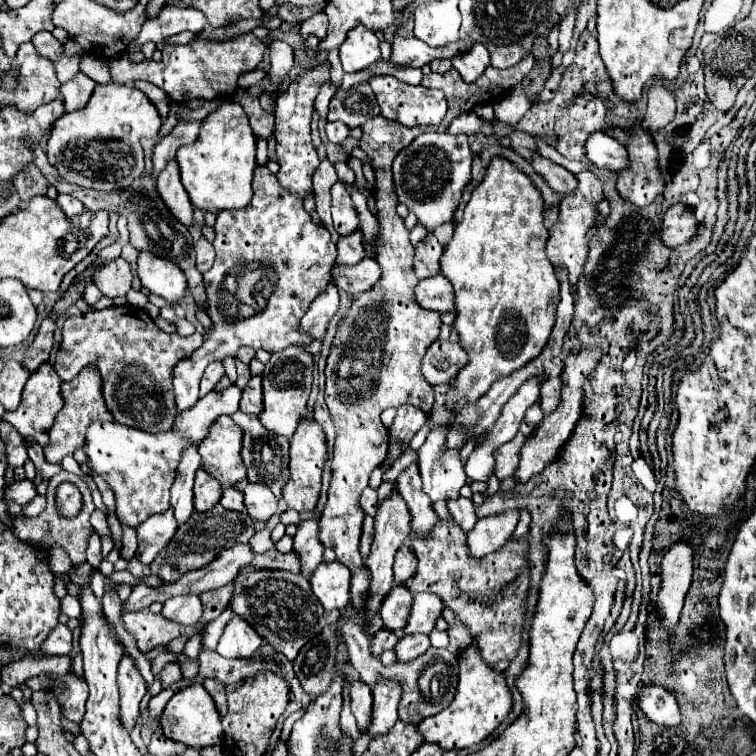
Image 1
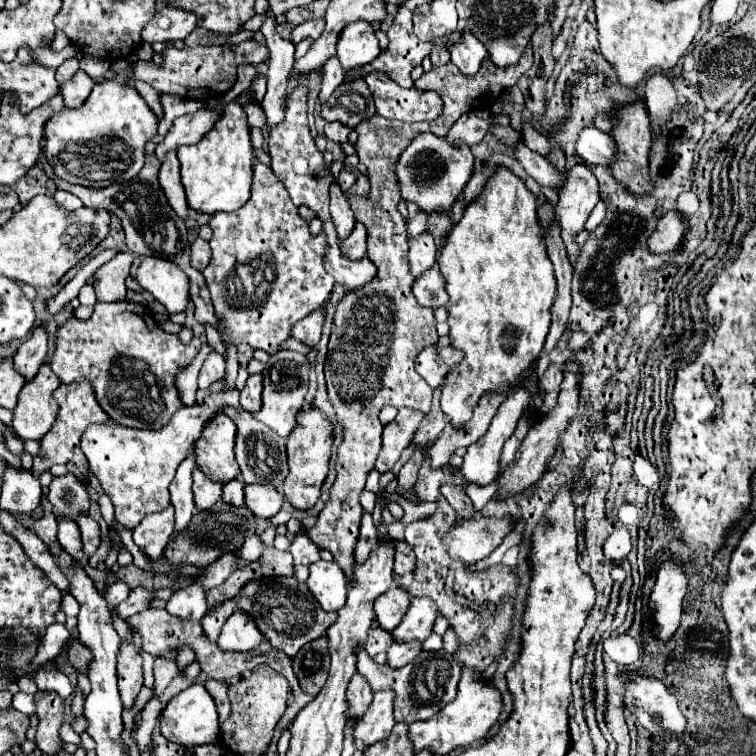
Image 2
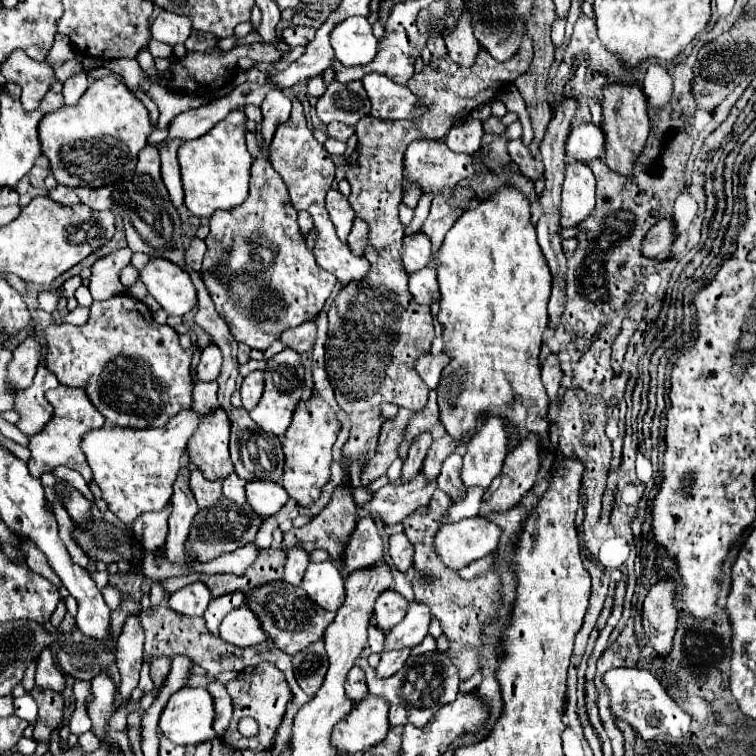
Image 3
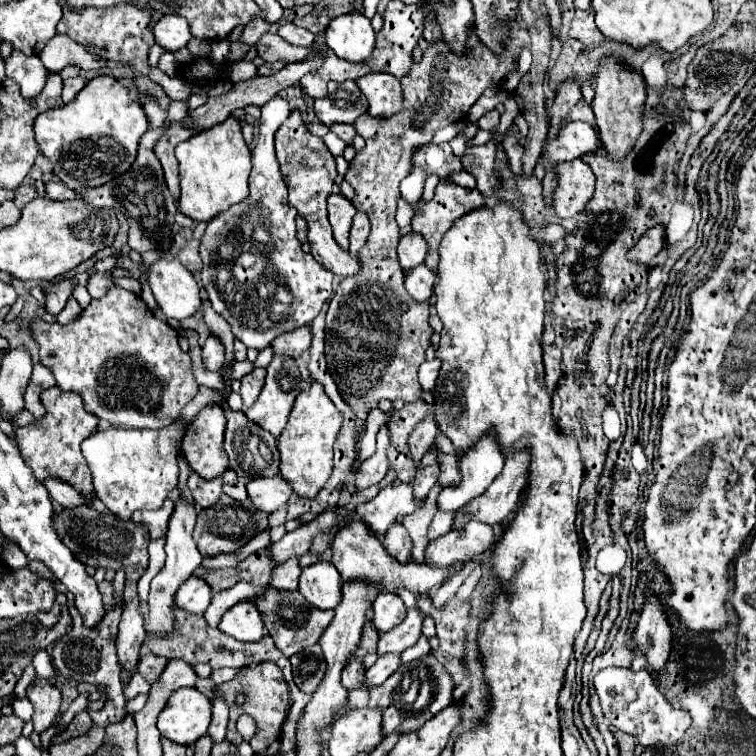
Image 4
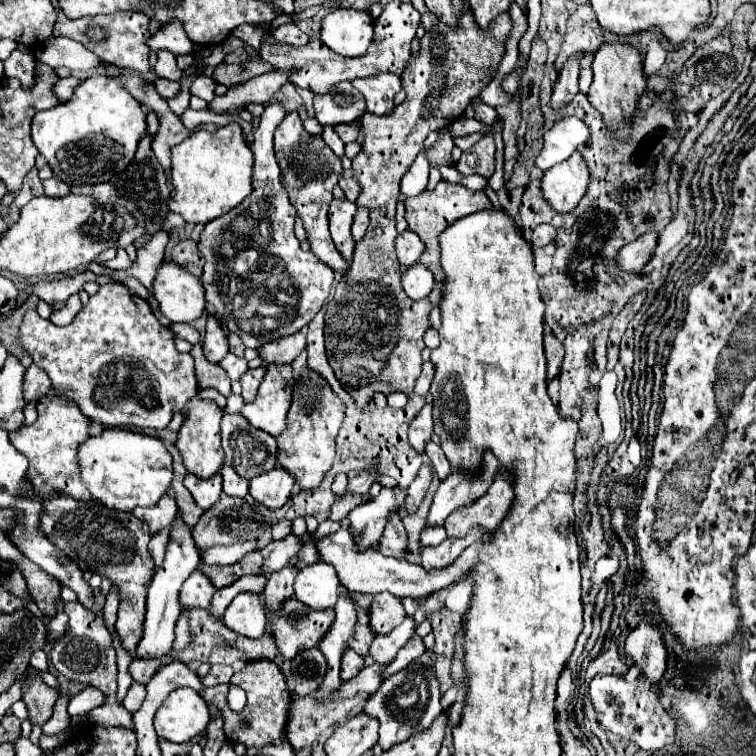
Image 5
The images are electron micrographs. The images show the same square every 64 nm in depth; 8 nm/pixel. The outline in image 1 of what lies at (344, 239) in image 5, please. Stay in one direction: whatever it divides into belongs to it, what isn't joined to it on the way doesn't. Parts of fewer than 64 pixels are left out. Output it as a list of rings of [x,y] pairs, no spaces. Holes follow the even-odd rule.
[[[336,182],[330,190],[332,194],[332,220],[334,228],[340,236],[348,236],[358,228],[358,214],[350,200],[350,192],[342,182]]]

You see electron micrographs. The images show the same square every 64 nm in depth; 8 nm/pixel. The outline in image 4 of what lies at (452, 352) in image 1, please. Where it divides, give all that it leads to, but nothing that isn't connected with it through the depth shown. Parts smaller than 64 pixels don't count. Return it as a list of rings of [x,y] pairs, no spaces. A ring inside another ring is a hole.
[[[434,358],[434,360],[426,360],[420,364],[420,386],[424,392],[432,390],[434,384],[436,384],[436,378],[438,378],[438,370],[440,370],[440,360]]]

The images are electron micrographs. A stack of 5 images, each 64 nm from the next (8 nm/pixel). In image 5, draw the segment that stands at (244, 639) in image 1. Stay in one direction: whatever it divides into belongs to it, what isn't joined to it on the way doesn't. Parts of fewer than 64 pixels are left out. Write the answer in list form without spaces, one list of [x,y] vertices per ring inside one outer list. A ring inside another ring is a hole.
[[[242,592],[238,594],[224,612],[224,624],[234,632],[240,632],[248,638],[258,638],[264,634],[266,610],[260,600],[260,594]]]

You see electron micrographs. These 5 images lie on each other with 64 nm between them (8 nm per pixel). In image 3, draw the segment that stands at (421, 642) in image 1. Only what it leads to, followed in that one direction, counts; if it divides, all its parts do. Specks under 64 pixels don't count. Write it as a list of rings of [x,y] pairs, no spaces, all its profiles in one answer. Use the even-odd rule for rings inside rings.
[[[408,648],[392,650],[392,652],[382,652],[380,664],[374,668],[376,676],[378,676],[378,678],[388,678],[388,676],[392,676],[394,672],[398,672],[398,670],[406,664],[408,656],[410,656],[410,650],[408,650]]]

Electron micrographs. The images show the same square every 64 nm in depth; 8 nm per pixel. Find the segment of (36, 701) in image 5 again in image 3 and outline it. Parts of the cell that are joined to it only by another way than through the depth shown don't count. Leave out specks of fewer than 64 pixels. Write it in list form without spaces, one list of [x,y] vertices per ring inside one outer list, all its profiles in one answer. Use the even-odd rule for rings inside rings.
[[[34,686],[30,690],[30,696],[38,704],[38,716],[34,724],[34,740],[44,742],[50,740],[50,732],[60,726],[62,714],[64,714],[64,698],[60,692]]]

